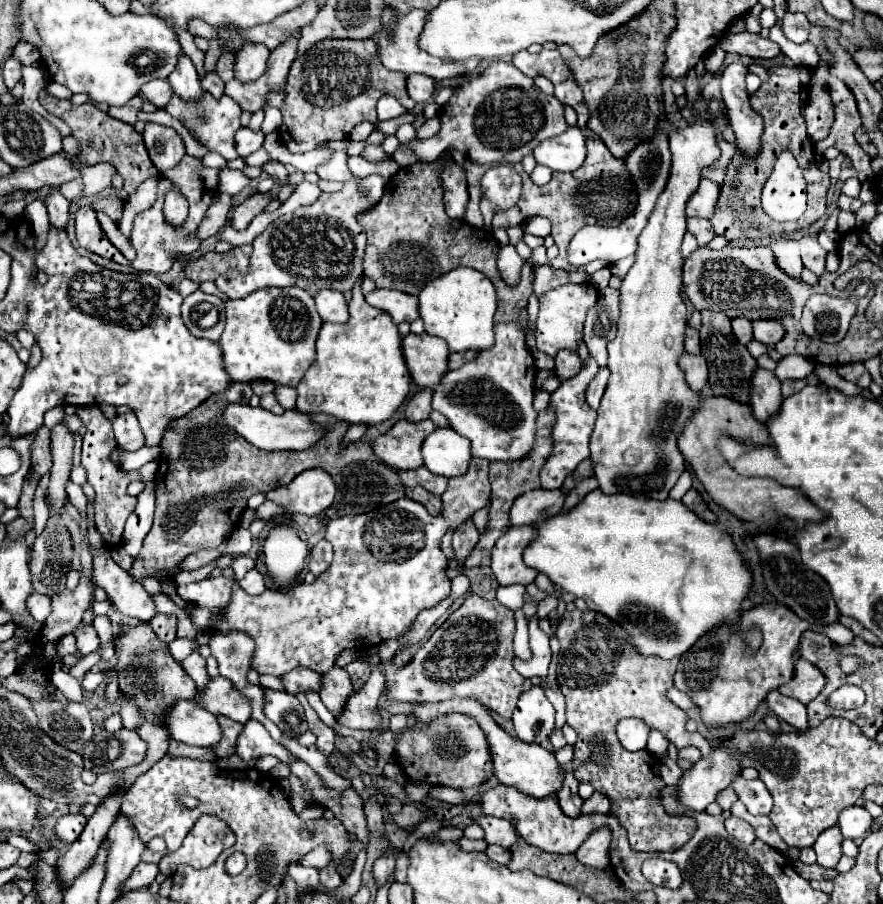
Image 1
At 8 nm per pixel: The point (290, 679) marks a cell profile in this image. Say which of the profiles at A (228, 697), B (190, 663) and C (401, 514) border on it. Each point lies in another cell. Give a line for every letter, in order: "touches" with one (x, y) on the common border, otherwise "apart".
A: apart
B: apart
C: touches (304, 667)

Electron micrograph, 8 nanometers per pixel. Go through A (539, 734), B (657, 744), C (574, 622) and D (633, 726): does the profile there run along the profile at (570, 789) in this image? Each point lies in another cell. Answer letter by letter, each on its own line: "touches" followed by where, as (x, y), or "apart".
A: apart
B: apart
C: touches (573, 775)
D: apart

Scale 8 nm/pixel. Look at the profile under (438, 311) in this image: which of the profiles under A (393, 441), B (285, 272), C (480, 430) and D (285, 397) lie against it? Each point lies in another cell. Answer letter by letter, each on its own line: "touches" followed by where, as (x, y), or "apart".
A: apart
B: apart
C: touches (494, 340)
D: apart

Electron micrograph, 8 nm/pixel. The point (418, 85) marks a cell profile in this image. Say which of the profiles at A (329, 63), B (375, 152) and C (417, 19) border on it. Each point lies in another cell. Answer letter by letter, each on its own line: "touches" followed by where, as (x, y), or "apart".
A: touches (407, 91)
B: apart
C: touches (423, 74)

